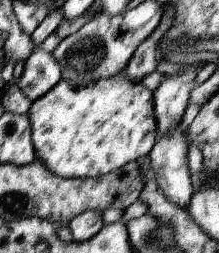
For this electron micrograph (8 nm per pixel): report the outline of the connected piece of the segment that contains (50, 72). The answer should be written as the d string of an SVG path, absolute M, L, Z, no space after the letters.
M37 48L31 57L24 61L23 72L18 87L32 101L43 97L62 80L63 69L55 61L52 53Z

